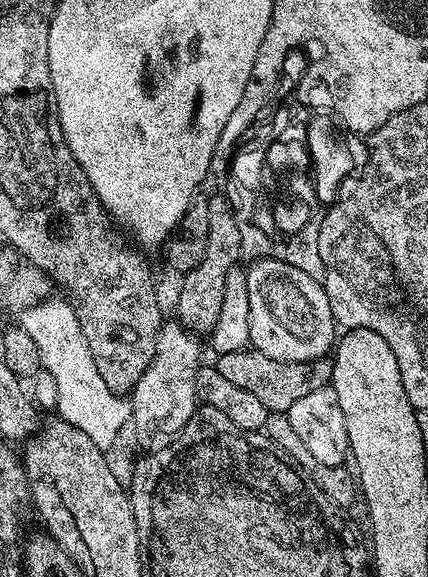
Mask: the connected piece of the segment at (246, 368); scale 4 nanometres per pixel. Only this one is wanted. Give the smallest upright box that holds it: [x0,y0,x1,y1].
[214,348,332,412]

